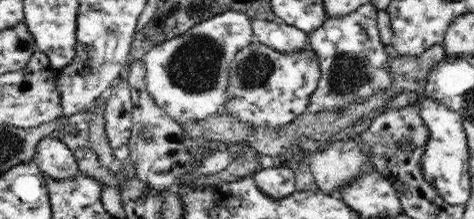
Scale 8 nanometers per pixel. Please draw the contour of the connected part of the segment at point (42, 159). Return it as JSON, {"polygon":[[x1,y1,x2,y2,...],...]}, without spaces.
{"polygon":[[46,136,38,145,39,152,36,153,34,160,44,174,55,181,61,181,62,178,73,177,74,174,80,173,74,152,60,140]]}

